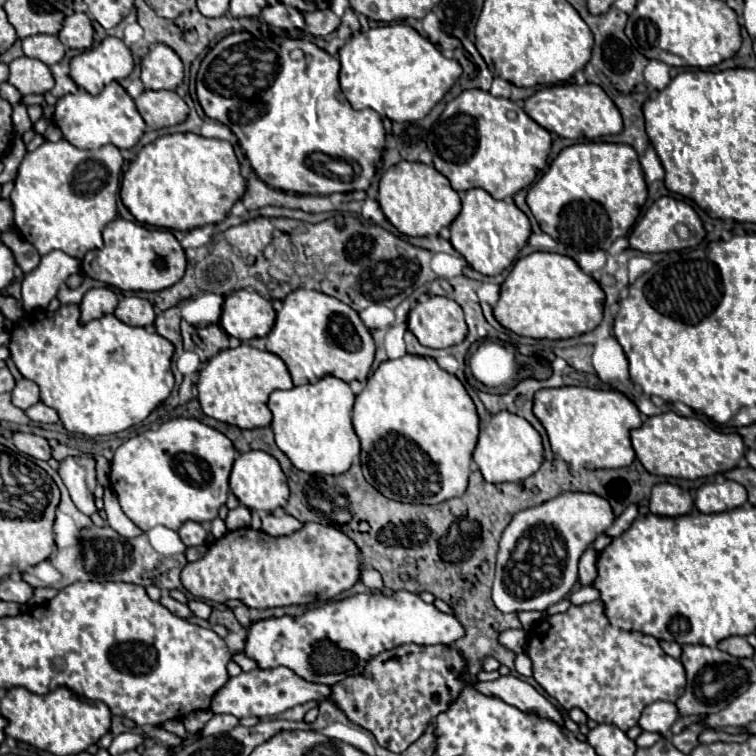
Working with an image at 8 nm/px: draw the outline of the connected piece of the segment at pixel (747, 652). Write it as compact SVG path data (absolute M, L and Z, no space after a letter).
M729 636L729 638L721 640L719 650L727 652L735 658L751 658L753 656L753 648L749 646L749 642L743 636Z

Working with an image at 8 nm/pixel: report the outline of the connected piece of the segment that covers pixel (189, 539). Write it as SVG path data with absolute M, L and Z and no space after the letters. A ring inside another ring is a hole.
M185 522L179 528L179 536L185 546L201 546L207 544L207 530L199 522Z

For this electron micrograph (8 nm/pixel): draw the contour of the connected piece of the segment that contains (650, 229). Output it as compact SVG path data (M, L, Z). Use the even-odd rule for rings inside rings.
M663 196L657 202L651 204L651 208L643 214L643 218L635 224L633 232L629 234L629 246L639 250L639 252L669 252L669 250L683 250L683 248L691 248L697 246L701 240L705 238L705 228L701 218L697 216L697 212L683 200L671 198L671 196ZM675 224L685 224L691 230L691 238L689 240L681 240L675 234Z

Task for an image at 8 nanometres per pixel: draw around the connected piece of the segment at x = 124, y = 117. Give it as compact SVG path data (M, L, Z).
M111 82L103 88L101 94L93 96L85 90L79 90L77 94L65 94L55 104L53 122L63 132L63 138L71 142L77 148L93 150L101 148L105 144L113 144L119 150L133 148L139 138L145 132L145 122L139 116L133 98L125 92L125 88L119 82Z

